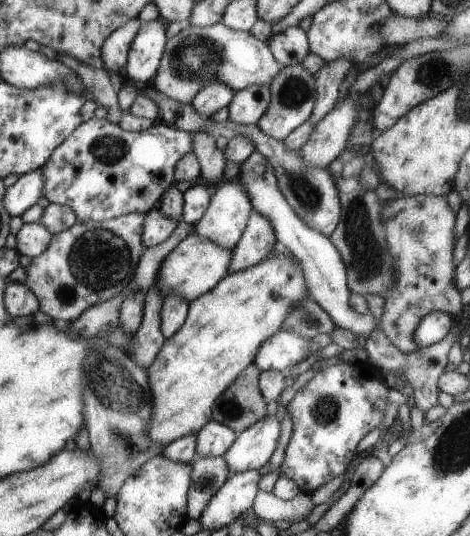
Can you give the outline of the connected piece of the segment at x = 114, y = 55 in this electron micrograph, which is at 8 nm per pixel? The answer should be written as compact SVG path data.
M137 17L118 27L102 45L102 60L107 71L118 73L128 60L131 42L135 39L142 21Z

